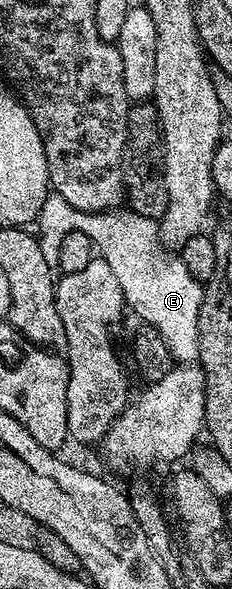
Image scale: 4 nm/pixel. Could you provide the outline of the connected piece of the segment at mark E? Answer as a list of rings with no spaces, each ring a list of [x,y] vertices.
[[[50,193],[35,220],[35,227],[37,226],[38,230],[36,230],[37,239],[46,265],[51,269],[56,269],[59,252],[65,237],[73,231],[84,232],[90,237],[101,258],[112,267],[117,282],[121,283],[124,303],[128,309],[130,311],[132,309],[141,318],[142,323],[153,325],[162,334],[166,349],[169,350],[176,363],[194,363],[199,354],[199,318],[204,285],[189,274],[189,270],[186,269],[180,257],[171,254],[171,257],[166,260],[159,253],[159,248],[162,249],[163,243],[159,234],[159,223],[154,217],[139,215],[130,210],[124,212],[125,214],[121,214],[122,211],[112,210],[110,212],[87,213],[71,206],[61,195]]]

